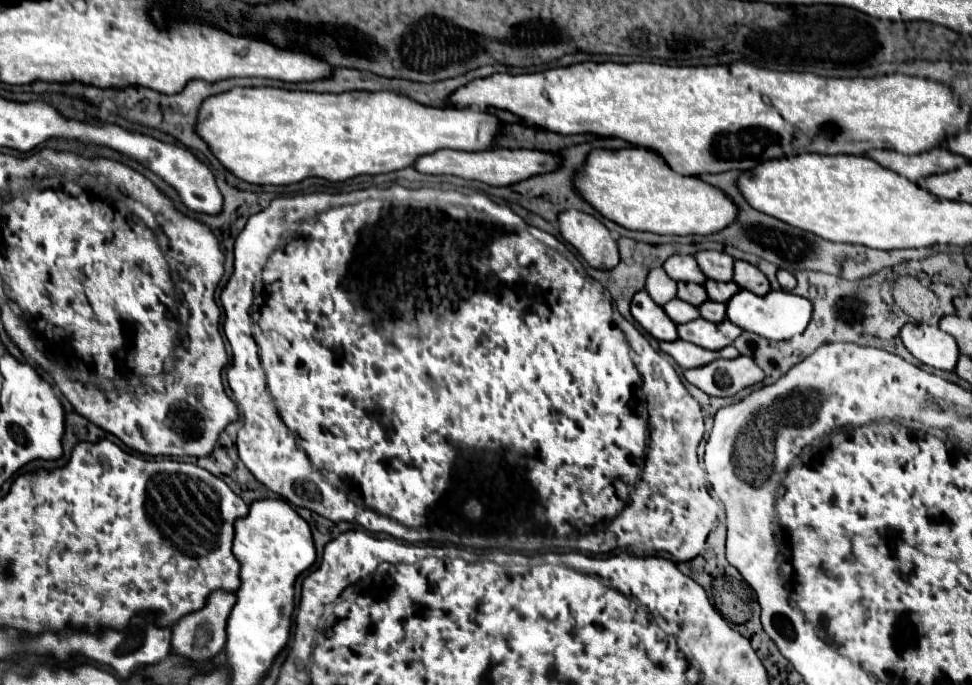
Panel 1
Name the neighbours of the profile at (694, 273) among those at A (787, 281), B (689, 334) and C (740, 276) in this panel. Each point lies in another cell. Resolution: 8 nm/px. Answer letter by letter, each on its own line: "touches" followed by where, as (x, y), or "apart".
A: apart
B: apart
C: apart

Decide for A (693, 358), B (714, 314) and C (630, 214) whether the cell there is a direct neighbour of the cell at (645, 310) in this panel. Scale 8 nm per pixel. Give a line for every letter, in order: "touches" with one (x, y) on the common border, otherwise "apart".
A: touches (668, 341)
B: apart
C: apart

